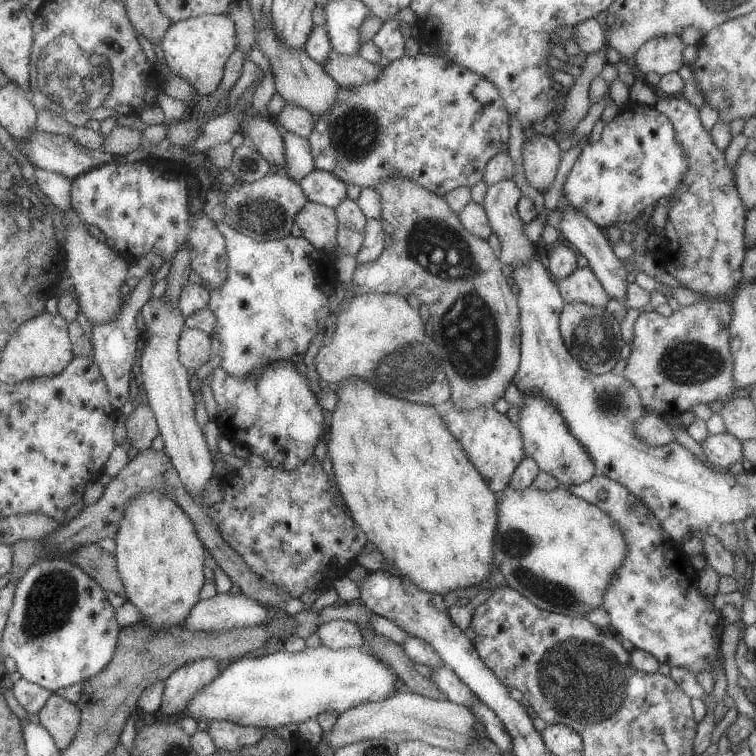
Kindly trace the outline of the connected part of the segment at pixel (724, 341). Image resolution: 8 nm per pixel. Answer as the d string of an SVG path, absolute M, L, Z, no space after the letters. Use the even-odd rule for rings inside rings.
M701 300L692 306L681 306L672 316L665 318L655 312L642 312L634 326L634 342L622 376L640 394L646 410L668 415L670 412L687 412L695 404L708 404L726 400L738 388L732 381L733 357L729 344L729 327L733 307L728 300Z

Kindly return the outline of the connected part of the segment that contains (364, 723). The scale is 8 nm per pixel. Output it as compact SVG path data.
M409 690L400 691L385 700L360 704L355 708L350 708L339 716L334 728L328 733L324 733L322 740L334 749L334 752L345 745L350 745L367 739L385 739L393 741L396 745L405 741L421 741L432 747L441 747L442 749L465 751L475 740L474 723L476 718L470 708L455 704L446 700L430 699L421 695L413 694Z

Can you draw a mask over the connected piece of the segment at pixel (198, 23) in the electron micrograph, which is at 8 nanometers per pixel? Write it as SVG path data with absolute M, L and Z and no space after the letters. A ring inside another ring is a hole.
M229 14L201 15L173 23L160 42L165 64L186 78L201 96L209 96L224 77L224 65L238 48L237 33Z

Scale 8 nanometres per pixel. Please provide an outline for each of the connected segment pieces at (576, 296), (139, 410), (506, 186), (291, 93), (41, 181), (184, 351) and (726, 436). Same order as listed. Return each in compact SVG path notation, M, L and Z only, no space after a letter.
M589 266L576 268L567 278L558 279L557 286L565 304L578 302L603 309L610 304L605 289Z
M132 404L128 408L128 415L126 429L130 445L139 451L151 448L153 440L159 436L159 427L149 404Z
M503 179L501 182L489 186L482 205L487 213L490 227L498 235L502 245L500 263L503 266L510 266L512 270L516 265L527 263L536 255L533 248L534 243L528 240L526 234L523 234L523 223L517 212L517 205L522 196L520 188L511 179Z
M262 14L261 30L258 34L258 44L264 56L270 60L271 69L275 76L277 93L286 103L302 108L320 118L327 114L337 103L341 87L334 81L326 70L318 65L304 49L289 50L285 48L276 37L271 18L270 23L265 22Z
M35 168L33 182L52 203L64 213L72 210L71 206L71 185L72 179L62 174Z
M185 327L179 339L179 360L189 371L197 372L211 360L211 336L199 329Z
M728 432L708 435L707 439L700 444L704 449L704 454L714 465L727 470L729 466L736 464L736 462L746 465L742 441Z

